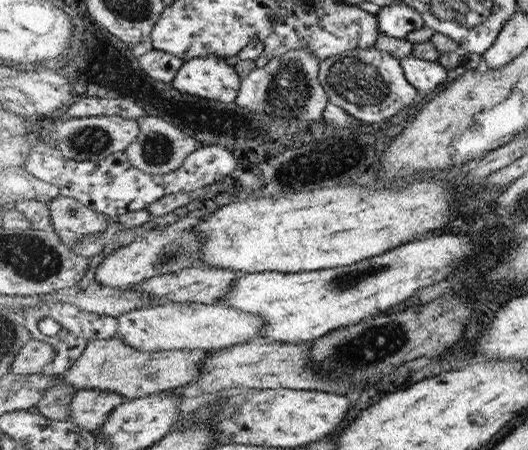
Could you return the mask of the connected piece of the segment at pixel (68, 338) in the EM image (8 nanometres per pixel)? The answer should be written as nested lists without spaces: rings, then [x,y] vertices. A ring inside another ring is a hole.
[[[64,300],[56,302],[44,301],[37,307],[30,307],[26,312],[27,326],[32,332],[33,338],[43,340],[48,344],[53,344],[57,350],[56,360],[53,362],[54,374],[62,374],[69,371],[85,354],[85,350],[95,340],[117,337],[119,320],[112,315],[101,315],[84,310],[81,306],[74,303],[65,303]],[[44,318],[53,318],[62,325],[62,332],[55,337],[48,337],[40,330],[40,322]]]

